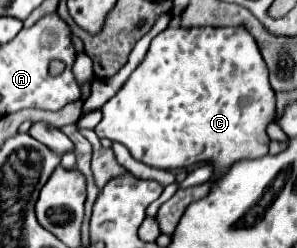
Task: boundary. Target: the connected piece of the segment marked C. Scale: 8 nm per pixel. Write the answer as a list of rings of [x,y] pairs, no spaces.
[[[237,26],[237,28],[167,28],[167,30],[163,30],[161,34],[157,34],[151,40],[145,60],[133,70],[133,74],[123,84],[123,88],[101,110],[103,110],[103,120],[95,126],[97,136],[125,144],[135,160],[139,160],[147,166],[155,166],[155,168],[179,168],[179,166],[193,166],[197,162],[211,160],[215,164],[215,168],[225,170],[241,158],[261,158],[269,152],[269,142],[271,142],[267,136],[267,126],[277,120],[275,90],[271,90],[271,84],[269,84],[267,64],[257,48],[255,38],[243,26]]]

